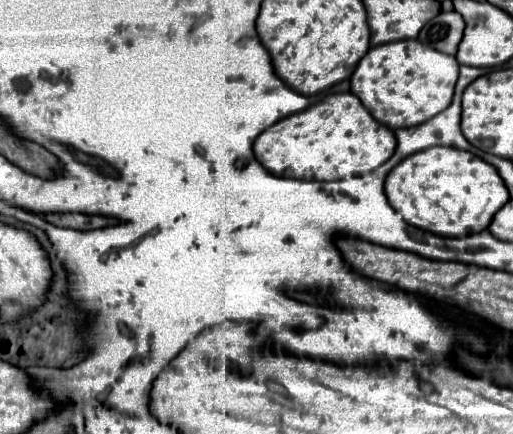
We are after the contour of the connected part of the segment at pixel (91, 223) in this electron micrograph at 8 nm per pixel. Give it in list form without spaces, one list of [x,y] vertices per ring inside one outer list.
[[[69,213],[69,215],[47,215],[45,217],[49,223],[55,223],[59,227],[71,227],[71,229],[97,229],[111,225],[111,219],[105,217],[89,217],[81,213]]]

